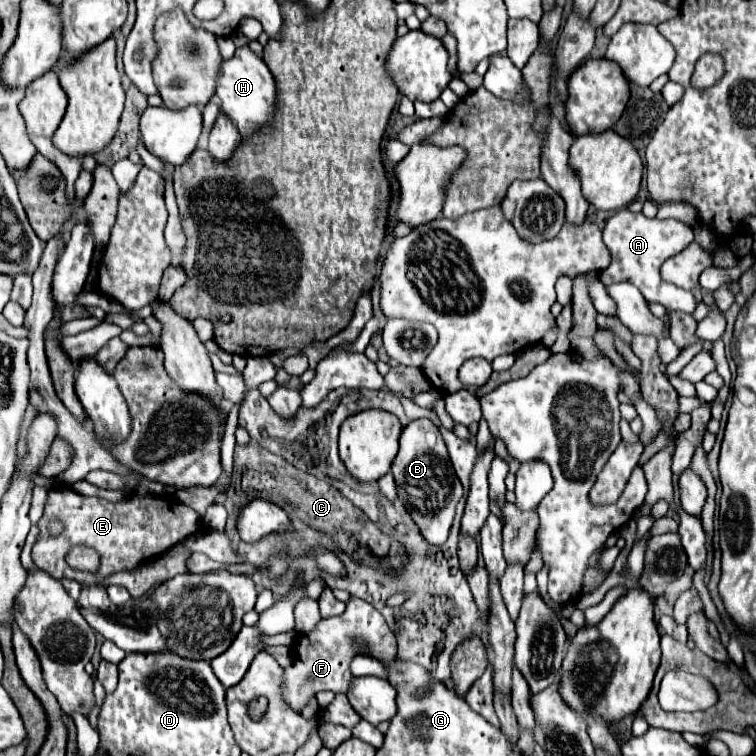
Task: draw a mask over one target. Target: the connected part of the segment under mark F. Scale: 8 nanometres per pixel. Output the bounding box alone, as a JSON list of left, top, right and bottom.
[285,597,397,711]

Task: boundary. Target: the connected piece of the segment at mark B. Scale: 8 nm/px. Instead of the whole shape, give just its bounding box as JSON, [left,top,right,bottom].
[391,419,463,545]

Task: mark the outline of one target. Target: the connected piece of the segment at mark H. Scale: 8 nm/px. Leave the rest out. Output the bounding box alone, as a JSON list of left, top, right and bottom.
[215,47,275,137]

